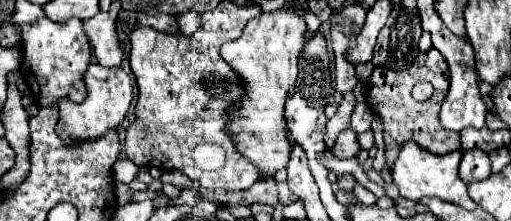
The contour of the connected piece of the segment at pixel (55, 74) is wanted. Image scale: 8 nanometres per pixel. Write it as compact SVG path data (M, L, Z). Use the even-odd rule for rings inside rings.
M40 18L32 24L22 26L24 38L24 56L20 64L20 72L34 96L34 102L42 108L54 106L62 98L70 98L72 102L86 100L84 72L92 58L92 46L78 18L72 18L68 24L52 22L50 18Z

